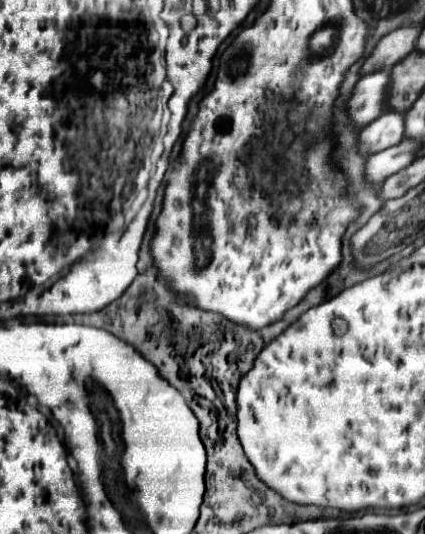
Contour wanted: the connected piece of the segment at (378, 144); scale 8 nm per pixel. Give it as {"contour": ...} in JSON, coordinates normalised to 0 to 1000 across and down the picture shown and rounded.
{"contour":[[[906,210],[849,247],[849,281],[892,285],[934,270],[953,255],[953,217],[944,210]]]}

